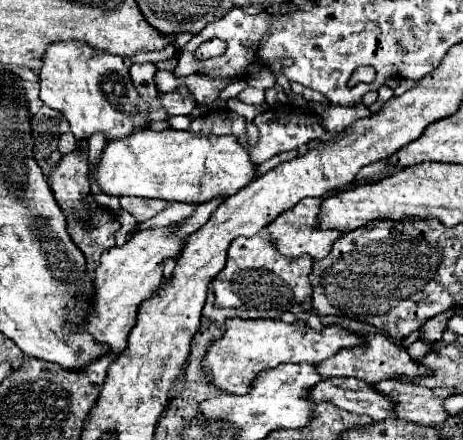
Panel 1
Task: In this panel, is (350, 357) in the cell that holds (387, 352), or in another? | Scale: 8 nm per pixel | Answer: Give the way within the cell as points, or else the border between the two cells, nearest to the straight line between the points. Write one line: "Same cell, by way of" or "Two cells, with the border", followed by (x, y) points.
Same cell, by way of (369, 356)

